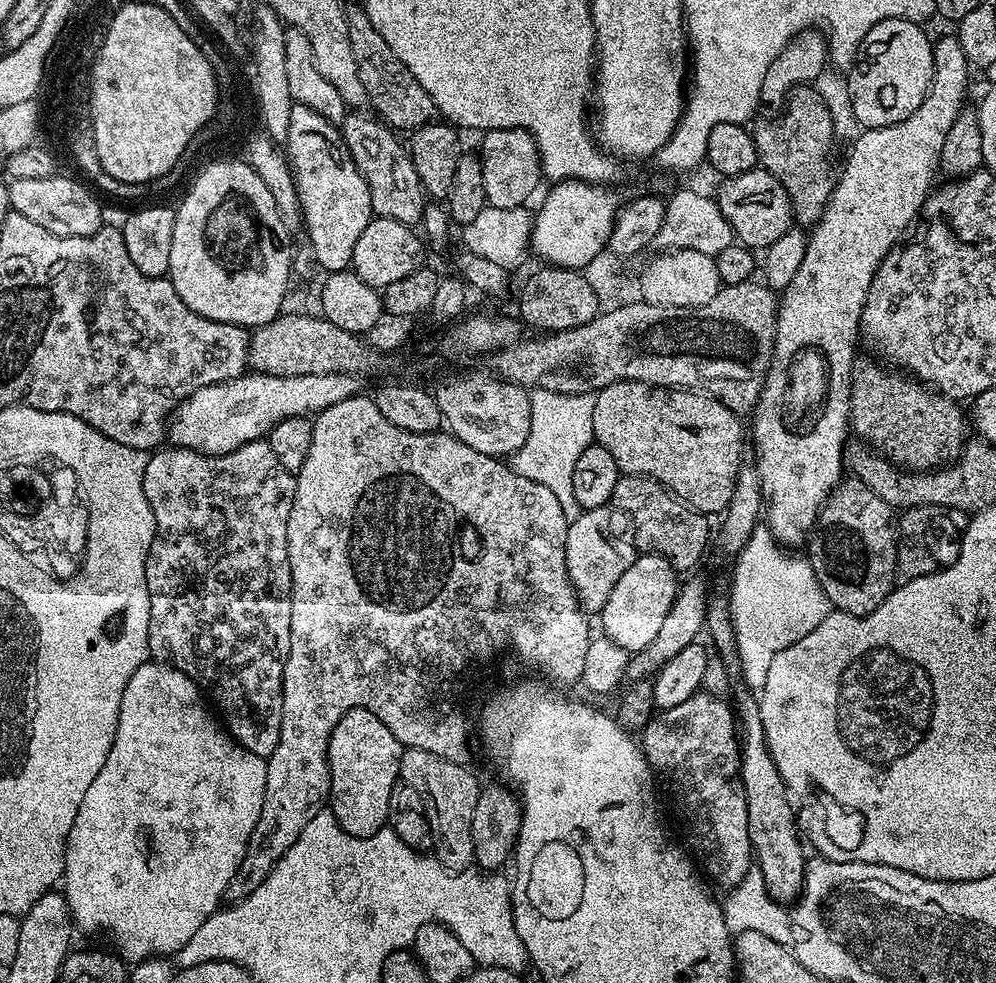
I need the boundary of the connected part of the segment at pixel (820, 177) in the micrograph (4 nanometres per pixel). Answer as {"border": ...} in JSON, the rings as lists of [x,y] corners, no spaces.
{"border":[[[812,86],[796,88],[783,105],[781,116],[751,129],[759,167],[782,182],[792,203],[795,223],[800,226],[815,225],[828,205],[834,187],[832,143],[836,140],[836,124],[827,102],[814,89]]]}

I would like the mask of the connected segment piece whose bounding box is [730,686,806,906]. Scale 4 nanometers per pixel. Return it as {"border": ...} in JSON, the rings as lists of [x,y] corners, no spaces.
{"border":[[[737,686],[730,695],[736,713],[740,737],[740,785],[746,798],[746,826],[750,830],[755,867],[762,874],[770,898],[785,906],[799,901],[804,886],[804,848],[796,833],[798,817],[790,799],[787,784],[778,774],[774,758],[768,749],[768,739],[762,726],[760,701],[751,688]]]}

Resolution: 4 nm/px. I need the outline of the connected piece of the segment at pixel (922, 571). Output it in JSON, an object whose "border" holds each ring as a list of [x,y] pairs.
{"border":[[[914,506],[898,516],[896,537],[896,571],[904,580],[913,580],[931,572],[939,572],[953,564],[960,553],[960,539],[968,529],[969,513],[950,506]]]}

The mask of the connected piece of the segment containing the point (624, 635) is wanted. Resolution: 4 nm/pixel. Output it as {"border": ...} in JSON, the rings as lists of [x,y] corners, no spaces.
{"border":[[[637,555],[630,570],[626,570],[614,590],[610,590],[610,598],[606,598],[606,606],[602,606],[598,614],[600,628],[604,631],[601,633],[629,654],[641,652],[654,642],[666,614],[670,614],[670,606],[674,606],[677,591],[678,573],[665,556]]]}

